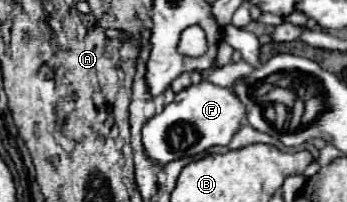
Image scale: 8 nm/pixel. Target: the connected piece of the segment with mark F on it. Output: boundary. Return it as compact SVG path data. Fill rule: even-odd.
M203 80L177 92L175 100L167 104L161 114L155 114L143 124L143 148L149 160L165 166L171 160L195 156L211 146L227 146L233 134L239 130L243 118L245 106L229 88L221 88Z

